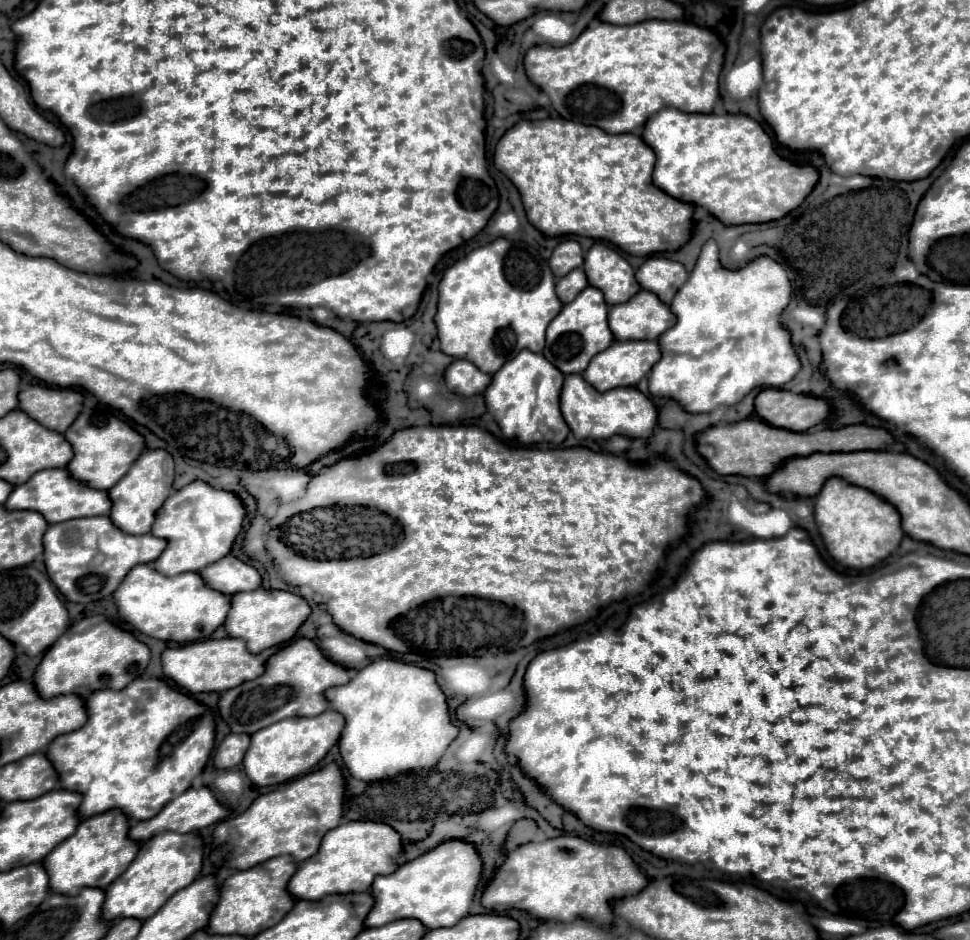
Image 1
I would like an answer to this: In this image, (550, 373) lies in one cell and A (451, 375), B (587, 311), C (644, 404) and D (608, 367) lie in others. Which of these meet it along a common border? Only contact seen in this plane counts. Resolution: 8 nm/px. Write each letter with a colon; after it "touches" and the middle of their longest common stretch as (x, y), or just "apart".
A: touches (487, 385)
B: touches (552, 364)
C: touches (560, 406)
D: apart

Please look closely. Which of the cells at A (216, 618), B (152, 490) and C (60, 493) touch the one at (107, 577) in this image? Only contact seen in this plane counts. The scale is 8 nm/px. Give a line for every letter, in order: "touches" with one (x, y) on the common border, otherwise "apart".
A: touches (127, 573)
B: touches (124, 532)
C: touches (78, 517)

